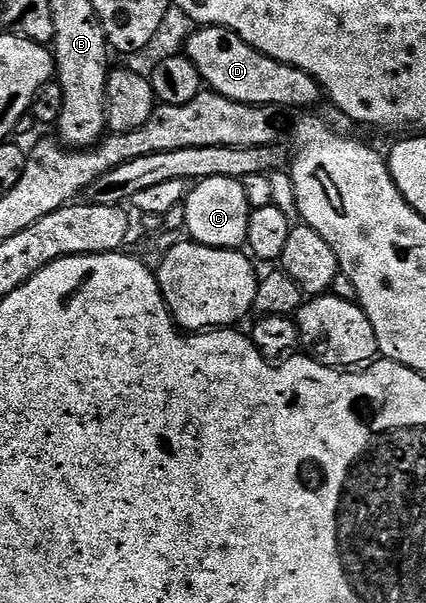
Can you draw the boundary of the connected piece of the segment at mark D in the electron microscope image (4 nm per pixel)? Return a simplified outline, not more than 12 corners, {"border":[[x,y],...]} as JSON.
{"border":[[208,25],[184,56],[236,103],[306,109],[323,100],[312,75]]}

